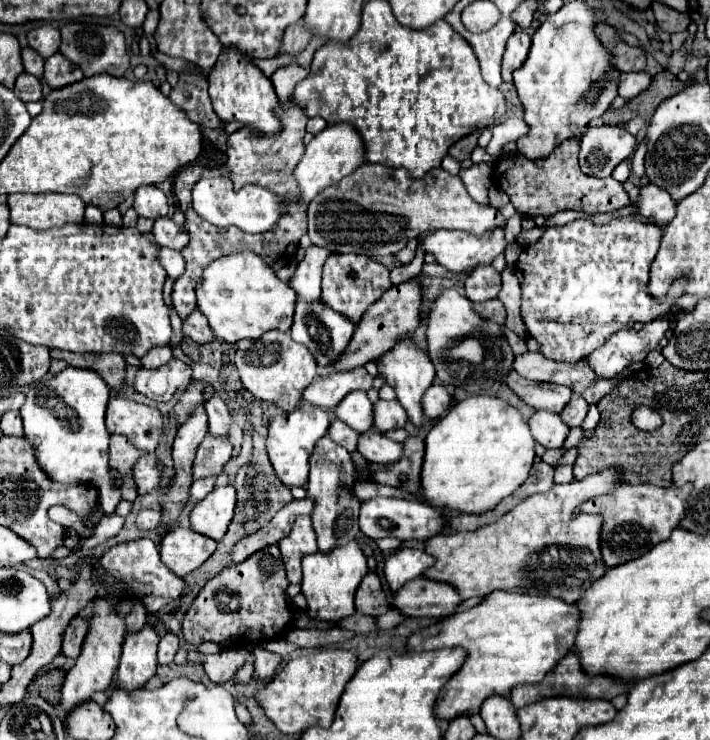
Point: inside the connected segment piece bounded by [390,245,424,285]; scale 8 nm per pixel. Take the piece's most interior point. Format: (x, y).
(399, 274)

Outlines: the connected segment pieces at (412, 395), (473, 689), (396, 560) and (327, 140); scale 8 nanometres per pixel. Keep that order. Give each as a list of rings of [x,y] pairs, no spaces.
[[[402,337],[388,353],[384,353],[378,361],[378,373],[380,377],[396,391],[398,401],[402,403],[402,407],[406,409],[410,421],[414,425],[422,425],[424,423],[424,413],[422,413],[422,395],[426,393],[426,389],[434,383],[434,365],[430,363],[426,351],[422,351],[410,337]]]
[[[494,591],[476,607],[454,613],[436,625],[410,635],[408,651],[432,651],[442,647],[464,647],[466,661],[440,691],[436,717],[452,721],[460,715],[480,711],[484,699],[506,695],[518,683],[538,683],[572,649],[578,633],[578,609],[546,595],[524,595]]]
[[[402,547],[396,553],[388,555],[384,561],[384,577],[392,591],[398,591],[406,581],[420,577],[426,569],[434,565],[434,557],[426,551]]]
[[[350,123],[326,125],[306,145],[306,153],[300,159],[298,167],[294,169],[294,177],[300,185],[302,201],[310,203],[322,189],[326,189],[330,185],[336,185],[342,177],[354,173],[362,163],[366,163],[366,159],[364,159],[364,141],[362,141],[360,133],[356,131],[356,127],[352,127]]]

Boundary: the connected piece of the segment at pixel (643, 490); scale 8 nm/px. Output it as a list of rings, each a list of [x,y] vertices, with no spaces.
[[[624,483],[624,485],[618,485],[612,493],[594,499],[592,505],[582,507],[582,511],[586,511],[588,507],[594,507],[594,513],[602,515],[600,549],[602,549],[602,559],[606,567],[616,567],[632,559],[638,559],[660,541],[666,541],[670,533],[678,527],[680,519],[684,517],[684,503],[690,495],[690,489],[692,485],[684,485],[680,489],[678,487],[660,489],[654,485]]]

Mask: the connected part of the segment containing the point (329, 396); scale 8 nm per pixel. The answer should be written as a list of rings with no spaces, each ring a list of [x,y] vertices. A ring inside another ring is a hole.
[[[356,367],[352,371],[332,373],[328,377],[316,377],[304,391],[302,399],[310,405],[332,411],[348,393],[352,391],[368,391],[372,387],[374,377],[368,375],[364,367]]]

